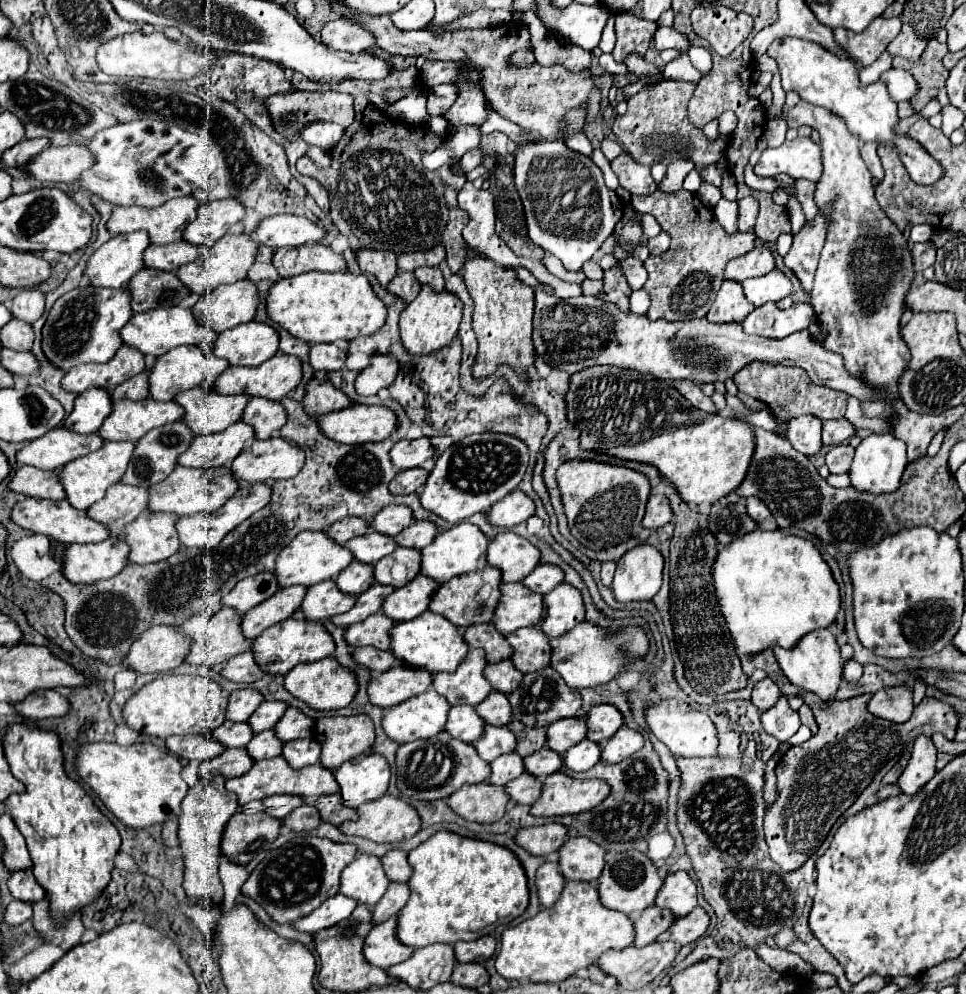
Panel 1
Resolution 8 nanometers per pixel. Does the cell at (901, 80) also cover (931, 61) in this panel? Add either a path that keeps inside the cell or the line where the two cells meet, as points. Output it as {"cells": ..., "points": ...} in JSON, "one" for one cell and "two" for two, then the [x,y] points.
{"cells":"two","points":[[893,67],[895,69],[902,69],[908,71],[911,75],[913,75],[915,81],[917,81],[919,86],[919,92],[910,101]]}

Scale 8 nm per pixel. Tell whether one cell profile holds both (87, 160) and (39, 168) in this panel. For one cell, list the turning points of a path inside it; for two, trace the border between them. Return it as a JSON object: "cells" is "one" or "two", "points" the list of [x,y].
{"cells":"one","points":[[62,164],[40,167]]}

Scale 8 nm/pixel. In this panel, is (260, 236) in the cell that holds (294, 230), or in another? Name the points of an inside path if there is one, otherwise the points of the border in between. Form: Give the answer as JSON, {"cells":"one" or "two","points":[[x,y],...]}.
{"cells":"one","points":[[290,225]]}

